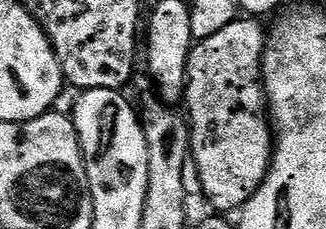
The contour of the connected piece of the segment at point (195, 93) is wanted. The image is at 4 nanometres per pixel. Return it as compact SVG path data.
M240 18L232 26L224 26L212 38L197 41L190 50L184 93L185 115L190 126L192 168L198 171L197 187L205 194L215 213L237 213L256 194L270 169L272 155L272 124L268 119L266 90L262 82L262 51L267 33L257 19Z

